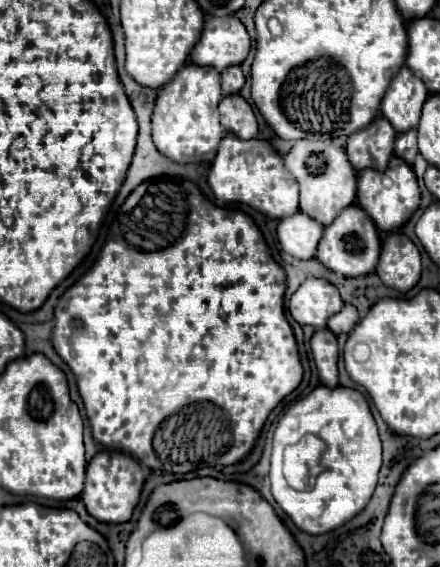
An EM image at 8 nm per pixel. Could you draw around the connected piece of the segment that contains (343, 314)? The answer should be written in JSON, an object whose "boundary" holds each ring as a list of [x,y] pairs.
{"boundary":[[[345,305],[335,317],[331,317],[331,321],[327,323],[327,327],[339,335],[339,333],[349,333],[359,321],[359,311],[353,305]]]}

